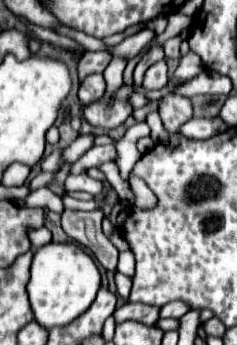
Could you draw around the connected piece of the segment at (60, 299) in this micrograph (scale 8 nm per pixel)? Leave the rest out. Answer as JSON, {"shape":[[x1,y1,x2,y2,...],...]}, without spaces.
{"shape":[[47,243,39,247,31,263,31,279,27,293,35,321,47,329,69,325,93,301,101,287,101,275,95,261,77,243]]}

